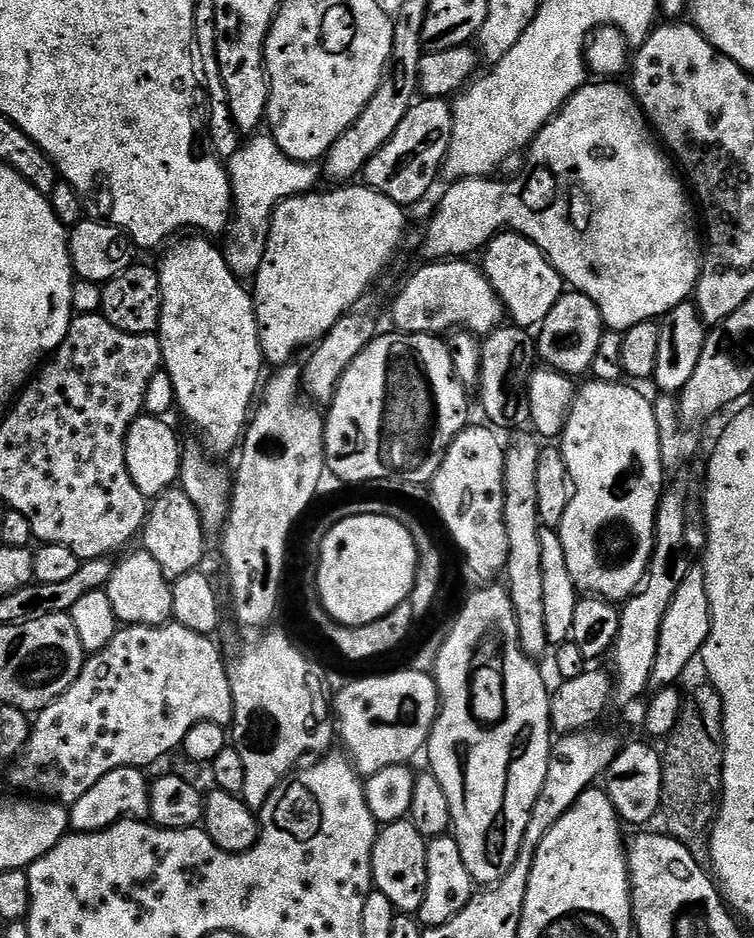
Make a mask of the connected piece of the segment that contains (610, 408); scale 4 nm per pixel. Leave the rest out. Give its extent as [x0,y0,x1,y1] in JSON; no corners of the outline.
[558,378,666,602]

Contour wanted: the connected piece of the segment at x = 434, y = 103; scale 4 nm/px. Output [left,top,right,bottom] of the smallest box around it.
[362,98,452,204]

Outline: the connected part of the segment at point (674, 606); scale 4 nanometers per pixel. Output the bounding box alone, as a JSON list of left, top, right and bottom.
[651,566,712,690]

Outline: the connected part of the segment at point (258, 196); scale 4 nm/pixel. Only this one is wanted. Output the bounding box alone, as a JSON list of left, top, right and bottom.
[222,134,322,278]

